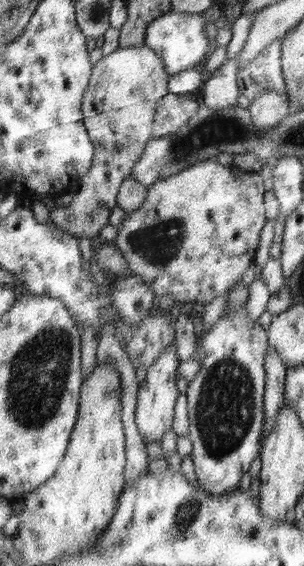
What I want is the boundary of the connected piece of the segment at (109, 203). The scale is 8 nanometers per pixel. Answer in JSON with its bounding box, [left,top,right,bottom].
[49,46,170,239]

